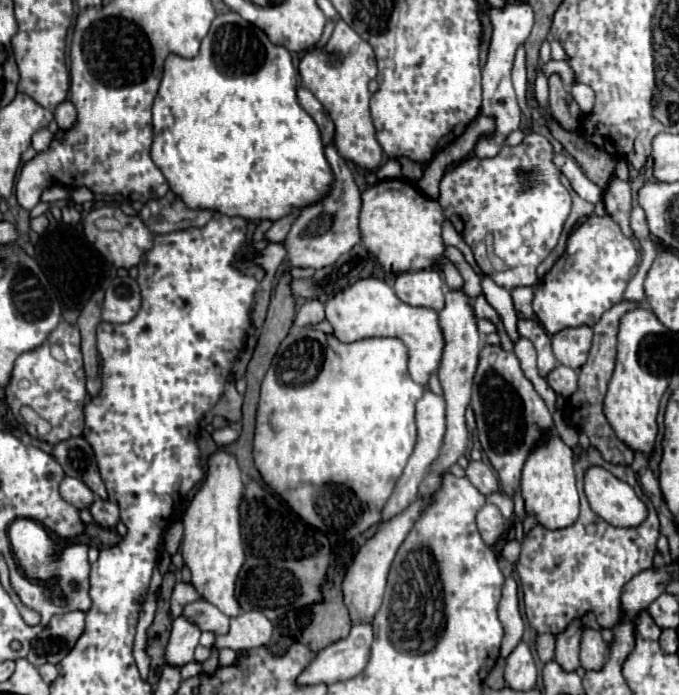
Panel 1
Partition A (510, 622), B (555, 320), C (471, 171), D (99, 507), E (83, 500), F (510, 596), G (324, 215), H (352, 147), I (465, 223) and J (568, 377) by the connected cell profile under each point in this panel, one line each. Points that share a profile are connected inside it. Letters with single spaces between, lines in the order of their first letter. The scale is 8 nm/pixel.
A F
B
C I
D
E
G
H
J

